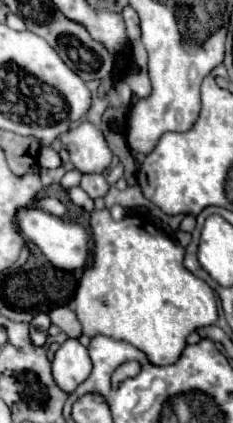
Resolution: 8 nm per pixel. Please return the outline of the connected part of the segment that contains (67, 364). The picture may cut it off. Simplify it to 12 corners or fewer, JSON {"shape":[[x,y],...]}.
{"shape":[[79,340],[55,352],[53,378],[73,392],[91,374],[91,358]]}

